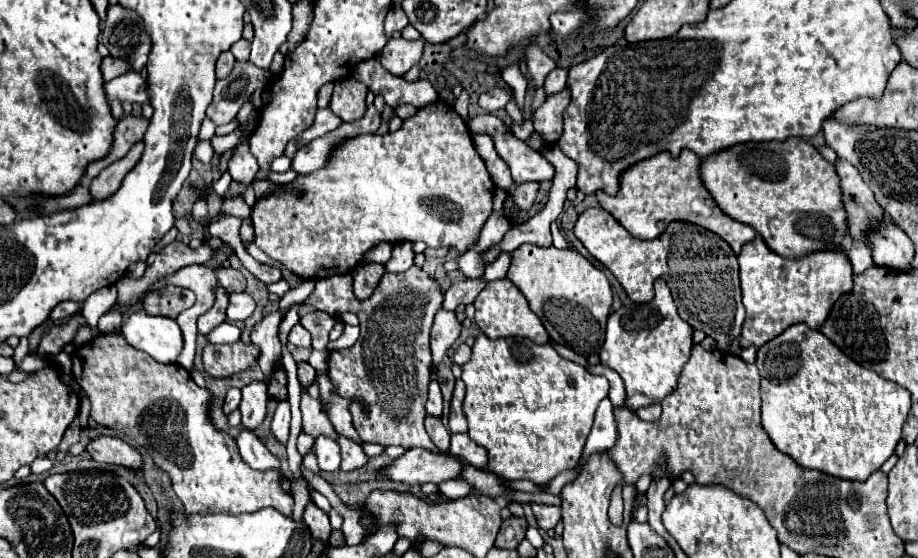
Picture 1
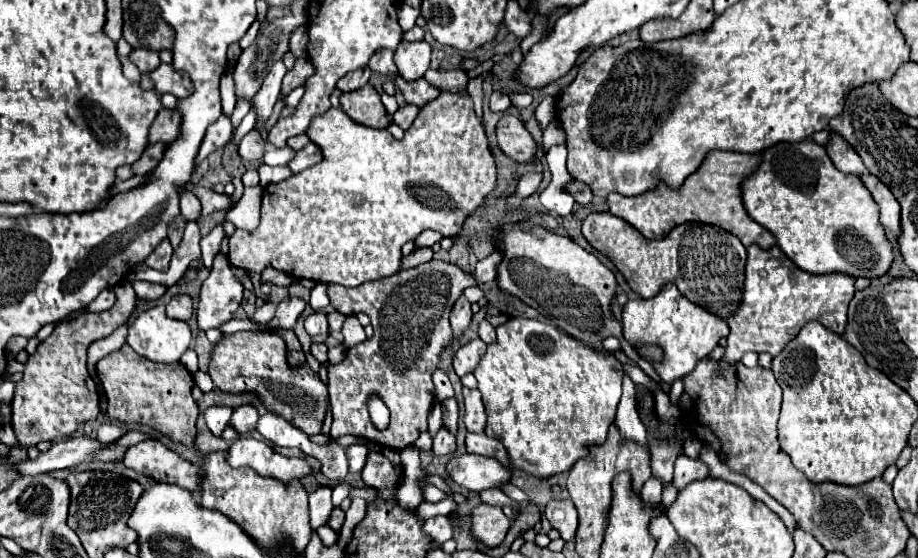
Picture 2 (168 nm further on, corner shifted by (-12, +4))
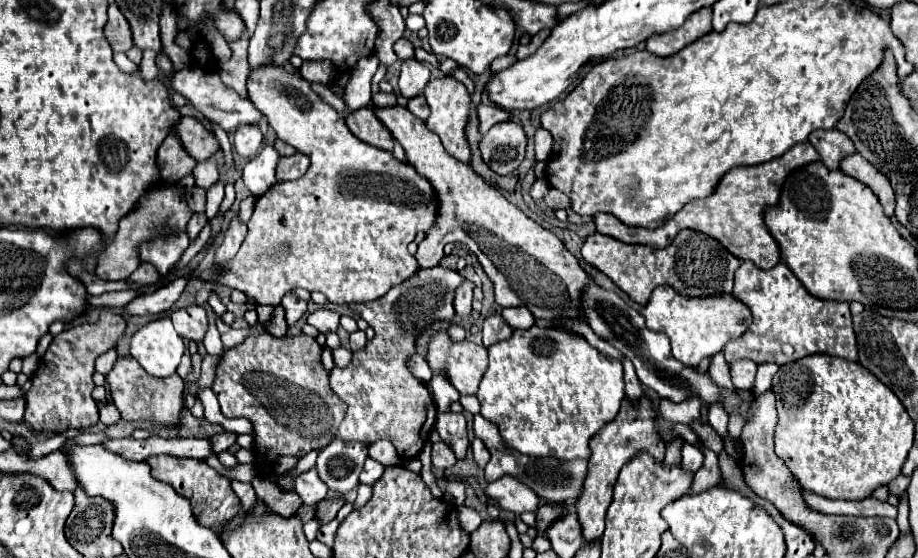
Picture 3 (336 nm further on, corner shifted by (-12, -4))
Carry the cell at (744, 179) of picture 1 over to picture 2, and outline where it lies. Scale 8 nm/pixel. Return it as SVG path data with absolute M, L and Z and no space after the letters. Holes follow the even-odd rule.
M811 139L799 143L777 143L761 151L759 167L741 183L741 199L749 217L769 229L781 251L809 273L847 273L853 277L881 277L893 261L893 249L879 225L879 207L857 175L841 173L827 157L825 147Z

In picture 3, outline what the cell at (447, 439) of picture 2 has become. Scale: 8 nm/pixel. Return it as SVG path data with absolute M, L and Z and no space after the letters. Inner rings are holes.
M439 441L439 443L433 445L431 461L433 461L433 467L437 467L437 469L449 469L449 467L453 467L453 465L457 463L453 451L451 451L449 445L443 443L443 441Z

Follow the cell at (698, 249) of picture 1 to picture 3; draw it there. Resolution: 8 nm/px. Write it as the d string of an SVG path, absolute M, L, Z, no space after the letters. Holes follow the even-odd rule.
M691 229L679 231L671 245L667 245L665 249L655 249L647 245L625 245L609 235L593 233L587 237L581 255L589 265L605 273L639 305L645 305L651 297L651 291L659 285L671 285L677 293L685 297L731 293L733 275L741 265L741 261L733 257L719 241Z

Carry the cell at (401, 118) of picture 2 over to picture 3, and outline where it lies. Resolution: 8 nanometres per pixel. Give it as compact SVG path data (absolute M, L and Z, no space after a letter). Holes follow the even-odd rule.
M395 105L395 107L373 107L371 109L377 113L377 119L391 131L393 139L401 143L407 155L407 163L415 167L415 171L425 177L439 201L439 215L435 219L435 227L427 231L425 241L419 243L417 249L417 261L421 269L435 267L441 261L441 251L447 243L463 243L471 253L477 255L479 263L483 265L485 273L495 285L495 301L501 307L527 307L537 319L555 319L555 317L577 317L581 319L577 305L581 299L581 291L589 275L579 267L577 259L565 249L565 245L547 229L537 225L533 219L529 219L523 211L519 211L513 203L509 203L493 185L489 185L483 177L479 177L471 165L459 163L459 159L447 155L441 139L427 129L427 125L417 119L407 107Z

